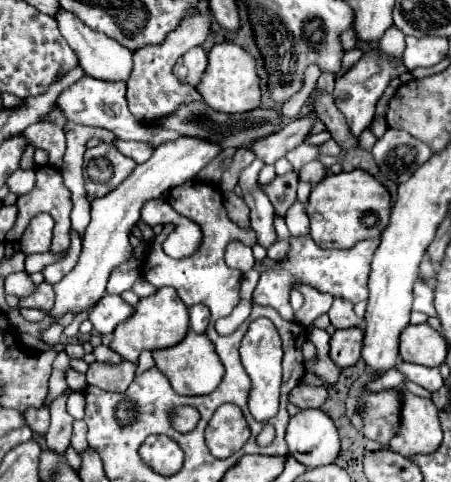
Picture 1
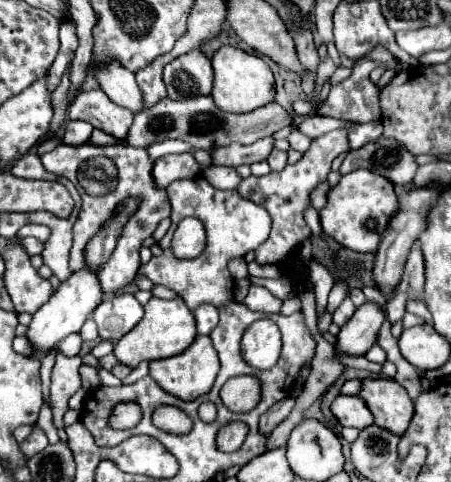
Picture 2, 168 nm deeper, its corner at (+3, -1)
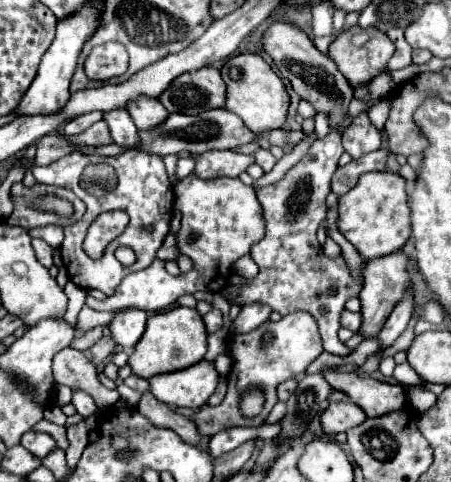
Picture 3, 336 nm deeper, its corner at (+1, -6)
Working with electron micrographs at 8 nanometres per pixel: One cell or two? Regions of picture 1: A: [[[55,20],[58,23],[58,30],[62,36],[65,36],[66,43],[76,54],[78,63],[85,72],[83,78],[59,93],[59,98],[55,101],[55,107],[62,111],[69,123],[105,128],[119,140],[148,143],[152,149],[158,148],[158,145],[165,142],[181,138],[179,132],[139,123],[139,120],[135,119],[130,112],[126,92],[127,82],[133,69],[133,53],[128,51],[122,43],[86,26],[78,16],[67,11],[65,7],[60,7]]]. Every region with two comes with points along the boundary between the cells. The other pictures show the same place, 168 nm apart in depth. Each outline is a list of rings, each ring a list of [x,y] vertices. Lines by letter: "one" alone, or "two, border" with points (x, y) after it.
A: two, border (85, 75), (87, 74), (106, 81), (122, 81), (126, 83)

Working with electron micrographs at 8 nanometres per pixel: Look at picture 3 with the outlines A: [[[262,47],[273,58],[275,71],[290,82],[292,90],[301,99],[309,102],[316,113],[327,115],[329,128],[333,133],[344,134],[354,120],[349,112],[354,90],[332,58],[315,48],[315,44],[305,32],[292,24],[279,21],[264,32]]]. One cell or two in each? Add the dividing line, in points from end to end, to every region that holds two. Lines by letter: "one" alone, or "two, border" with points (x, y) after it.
A: one

